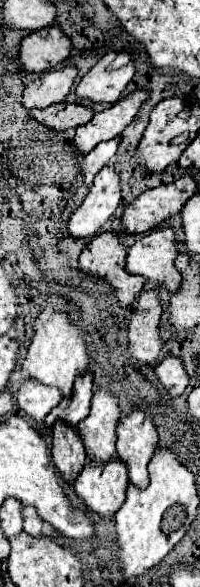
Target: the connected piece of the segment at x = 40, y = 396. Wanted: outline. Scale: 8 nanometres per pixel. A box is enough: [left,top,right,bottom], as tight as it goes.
[16,380,62,422]

